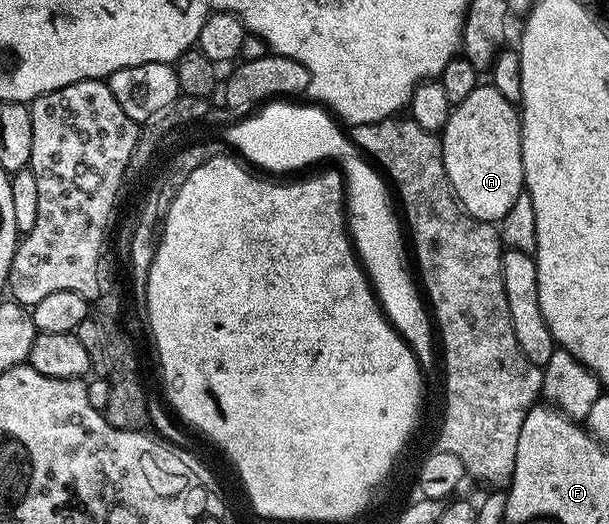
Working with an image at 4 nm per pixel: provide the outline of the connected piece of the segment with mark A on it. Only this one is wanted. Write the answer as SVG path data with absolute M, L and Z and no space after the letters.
M481 82L463 102L453 107L440 141L446 174L452 183L460 205L479 220L498 222L514 206L514 198L525 191L524 167L522 166L522 138L520 137L520 114L517 105L511 104L491 83Z

